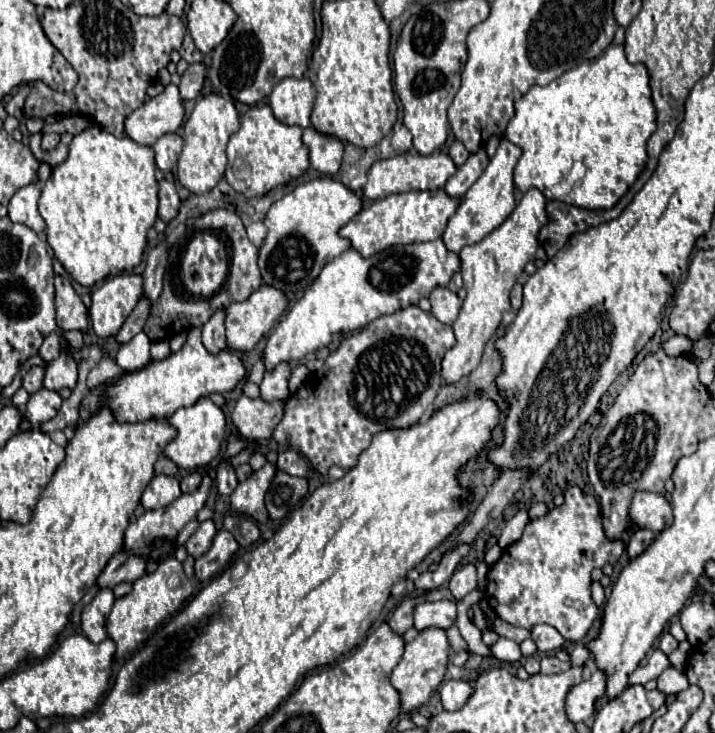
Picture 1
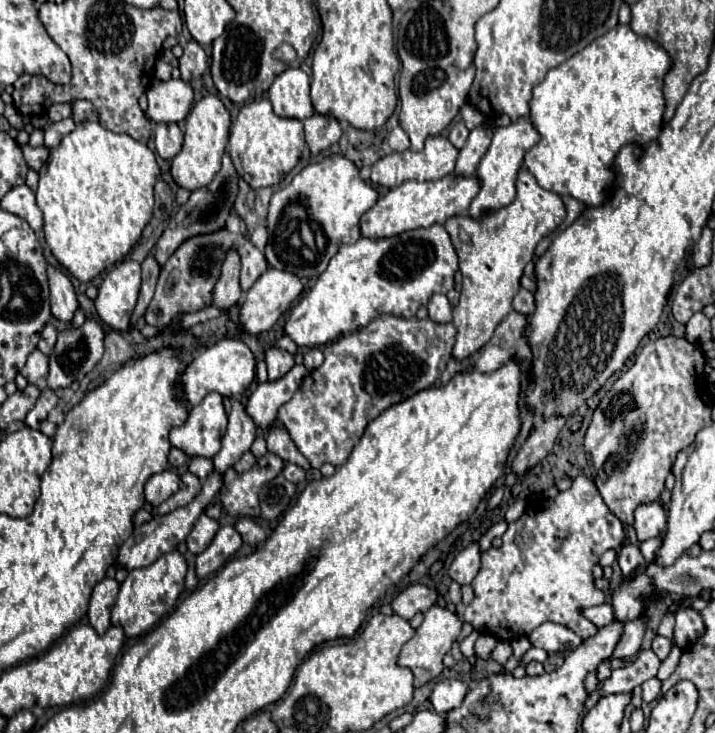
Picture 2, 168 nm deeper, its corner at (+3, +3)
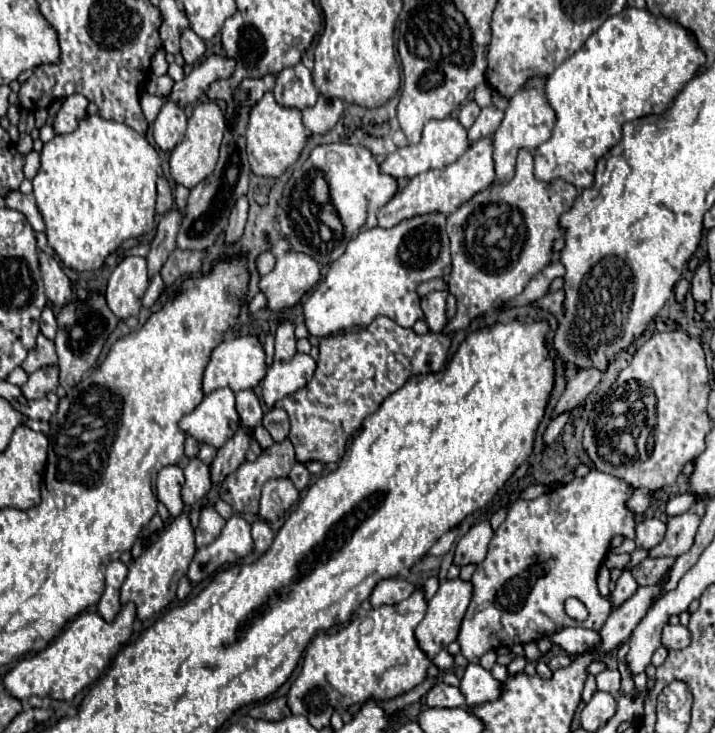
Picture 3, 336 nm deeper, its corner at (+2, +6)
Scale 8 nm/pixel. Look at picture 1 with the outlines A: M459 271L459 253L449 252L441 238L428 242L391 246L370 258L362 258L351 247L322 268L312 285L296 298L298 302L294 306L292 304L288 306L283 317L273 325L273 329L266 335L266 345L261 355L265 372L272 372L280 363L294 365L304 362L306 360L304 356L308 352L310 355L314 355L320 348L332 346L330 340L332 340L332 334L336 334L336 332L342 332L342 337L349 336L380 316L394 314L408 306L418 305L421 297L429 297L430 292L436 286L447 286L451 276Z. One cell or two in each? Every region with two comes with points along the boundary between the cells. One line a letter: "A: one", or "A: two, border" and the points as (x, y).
A: one

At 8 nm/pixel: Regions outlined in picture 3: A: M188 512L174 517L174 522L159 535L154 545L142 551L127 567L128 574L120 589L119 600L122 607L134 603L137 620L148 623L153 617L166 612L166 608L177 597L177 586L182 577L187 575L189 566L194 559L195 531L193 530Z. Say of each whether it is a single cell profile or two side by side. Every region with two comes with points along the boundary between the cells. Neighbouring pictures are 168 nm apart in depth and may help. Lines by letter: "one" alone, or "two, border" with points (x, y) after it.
A: one

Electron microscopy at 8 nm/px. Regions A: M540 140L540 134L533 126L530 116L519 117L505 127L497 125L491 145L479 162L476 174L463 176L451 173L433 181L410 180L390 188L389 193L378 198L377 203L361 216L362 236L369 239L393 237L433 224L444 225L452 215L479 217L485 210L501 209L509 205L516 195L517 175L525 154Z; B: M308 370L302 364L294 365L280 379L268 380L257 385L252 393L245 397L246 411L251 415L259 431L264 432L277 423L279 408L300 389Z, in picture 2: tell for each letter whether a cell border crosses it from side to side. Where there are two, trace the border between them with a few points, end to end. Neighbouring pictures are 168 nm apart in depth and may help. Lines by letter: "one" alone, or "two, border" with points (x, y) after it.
A: two, border (476, 173), (480, 182), (480, 189), (470, 201), (467, 209), (468, 213)
B: one

